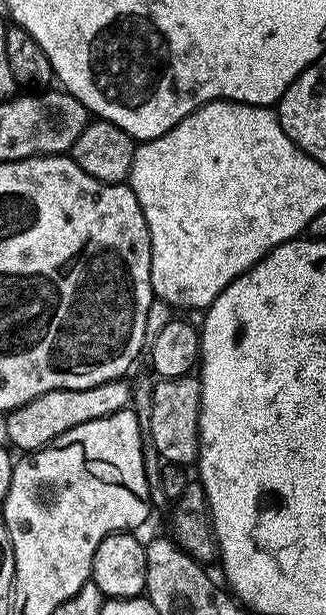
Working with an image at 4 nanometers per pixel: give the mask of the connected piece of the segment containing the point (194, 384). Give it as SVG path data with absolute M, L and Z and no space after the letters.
M199 377L162 378L152 388L153 407L150 411L150 430L147 437L152 439L153 448L165 463L173 466L191 467L200 456L200 437L198 436L198 416L200 415L200 380Z

